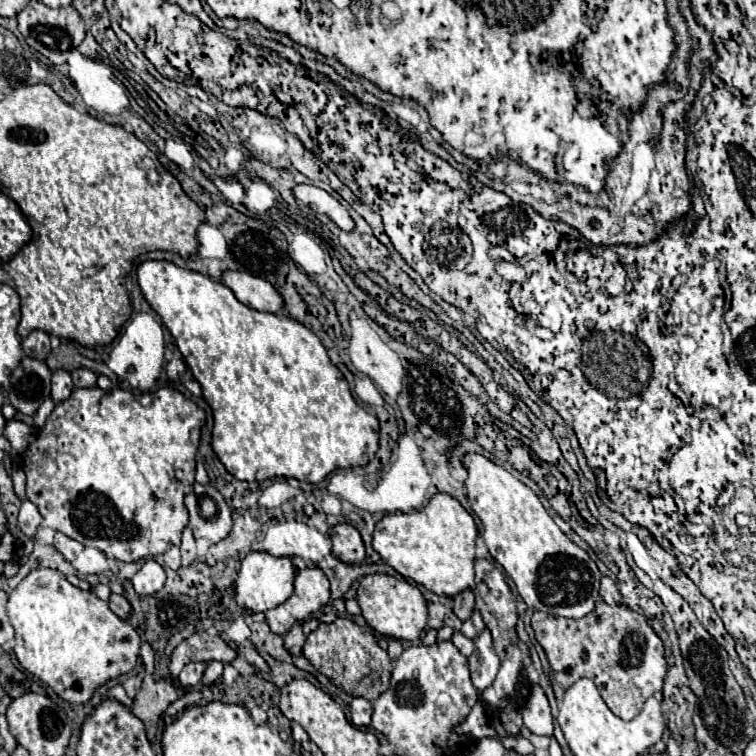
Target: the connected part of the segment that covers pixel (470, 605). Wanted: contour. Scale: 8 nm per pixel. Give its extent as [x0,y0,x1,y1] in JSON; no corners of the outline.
[454,591,474,621]

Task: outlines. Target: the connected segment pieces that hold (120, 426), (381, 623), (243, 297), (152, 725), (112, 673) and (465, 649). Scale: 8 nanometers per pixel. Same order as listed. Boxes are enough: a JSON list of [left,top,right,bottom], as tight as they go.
[[24,387,206,563],[356,573,428,641],[222,271,284,313],[134,672,184,741],[6,569,142,703],[452,631,474,657]]

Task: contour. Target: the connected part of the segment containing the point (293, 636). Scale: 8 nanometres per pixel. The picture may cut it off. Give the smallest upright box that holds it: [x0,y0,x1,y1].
[284,623,306,655]

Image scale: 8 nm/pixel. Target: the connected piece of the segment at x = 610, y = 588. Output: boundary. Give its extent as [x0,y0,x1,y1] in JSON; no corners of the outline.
[600,577,622,605]

